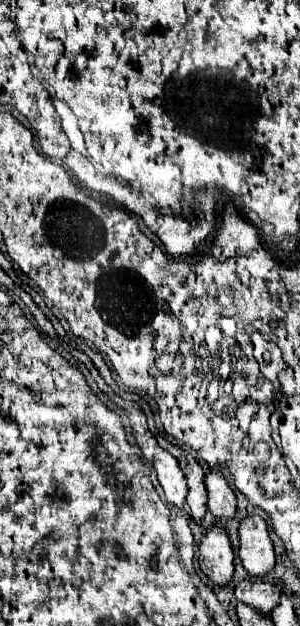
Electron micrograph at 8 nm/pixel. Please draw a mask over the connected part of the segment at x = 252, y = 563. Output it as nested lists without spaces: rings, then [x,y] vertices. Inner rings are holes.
[[[249,515],[239,523],[239,557],[249,575],[259,577],[273,569],[275,553],[269,537],[267,521],[259,515]]]

